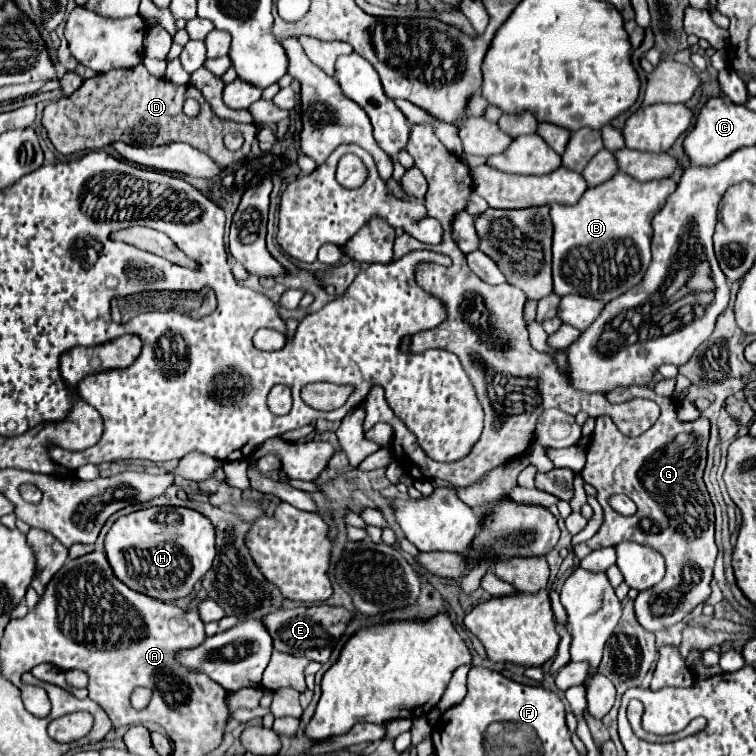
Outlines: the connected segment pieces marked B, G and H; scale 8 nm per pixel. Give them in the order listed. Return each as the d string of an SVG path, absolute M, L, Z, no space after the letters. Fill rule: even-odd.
M617 172L609 182L601 186L587 188L581 200L575 206L551 206L553 220L553 292L557 296L565 294L581 294L587 298L595 298L601 302L609 302L629 288L637 286L645 276L651 264L651 220L663 208L669 194L673 194L675 182L671 178L653 180L653 182L637 182L629 174Z
M649 386L615 388L613 392L605 394L605 398L613 404L631 400L633 396L645 396L657 402L661 406L661 416L655 426L639 438L621 434L609 416L597 418L593 444L587 448L587 464L581 470L581 476L585 482L595 486L605 520L593 538L573 546L573 550L579 560L597 548L615 546L623 540L635 540L659 550L667 560L667 574L659 584L639 592L635 598L635 614L639 624L649 632L657 632L681 622L711 594L713 566L717 558L717 546L713 538L715 516L709 492L703 482L709 420L697 418L693 422L681 422L677 418L677 402L673 398L657 396ZM613 494L627 494L631 500L635 500L637 514L627 518L613 512L607 502Z
M147 508L121 516L105 536L105 556L113 574L131 590L163 602L185 598L215 558L211 522L189 508Z

